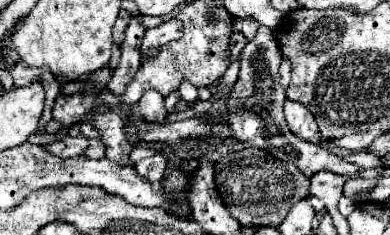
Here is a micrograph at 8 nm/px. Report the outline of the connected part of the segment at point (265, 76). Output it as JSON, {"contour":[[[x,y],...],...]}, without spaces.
{"contour":[[[260,26],[256,38],[250,40],[238,56],[240,74],[238,74],[238,80],[236,80],[230,96],[226,98],[226,116],[230,122],[232,138],[242,142],[244,146],[256,146],[256,148],[266,150],[274,158],[292,162],[306,176],[312,176],[320,170],[330,170],[338,176],[346,176],[348,180],[362,180],[360,178],[362,168],[358,164],[346,162],[344,158],[332,154],[330,150],[322,148],[320,144],[312,144],[312,142],[306,142],[306,140],[294,136],[290,132],[290,128],[286,126],[284,112],[282,112],[286,92],[280,86],[280,72],[278,72],[280,62],[282,62],[282,54],[278,50],[274,34],[276,32],[272,28]]]}

